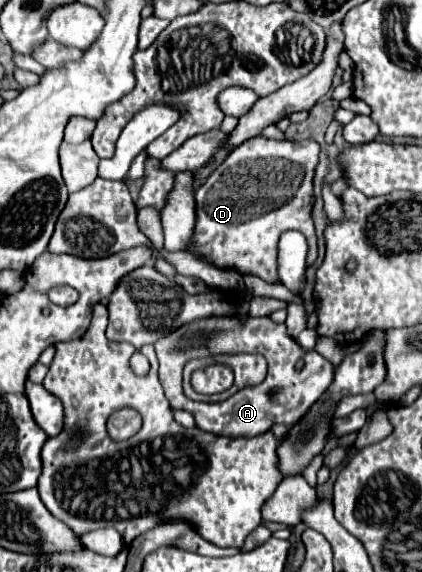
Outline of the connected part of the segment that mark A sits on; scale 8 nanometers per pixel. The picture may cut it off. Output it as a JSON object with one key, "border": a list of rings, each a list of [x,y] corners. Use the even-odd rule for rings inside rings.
{"border":[[[222,316],[222,318],[200,318],[198,322],[188,322],[181,328],[166,334],[154,344],[156,356],[160,362],[160,382],[164,386],[166,398],[174,410],[188,410],[196,426],[206,432],[226,434],[226,436],[256,436],[268,432],[272,424],[280,422],[284,426],[296,424],[304,412],[312,406],[318,396],[326,392],[334,378],[334,366],[316,350],[304,350],[286,330],[286,324],[276,324],[270,318],[240,318],[240,316]],[[204,332],[208,334],[205,344],[193,342],[190,346],[182,344],[180,334]],[[216,354],[264,354],[268,362],[266,378],[256,386],[246,386],[224,402],[194,402],[184,396],[182,374],[186,363],[194,358],[203,358]]]}

